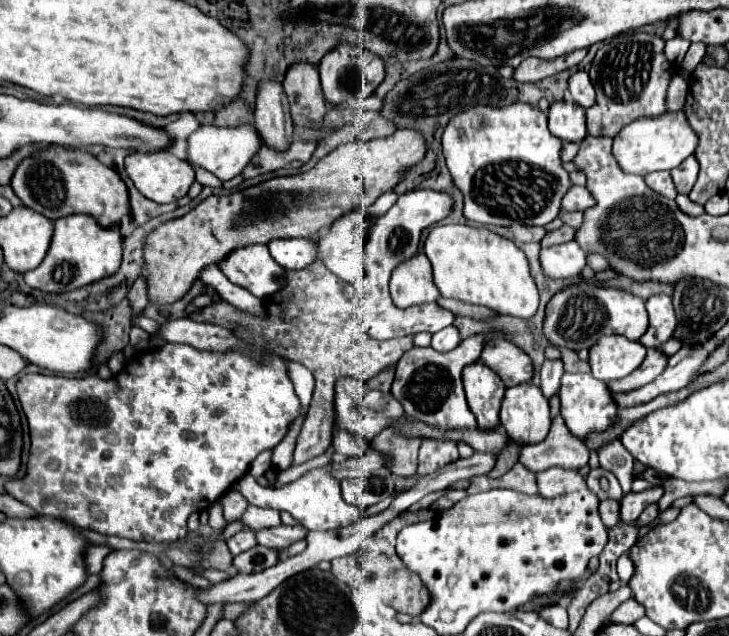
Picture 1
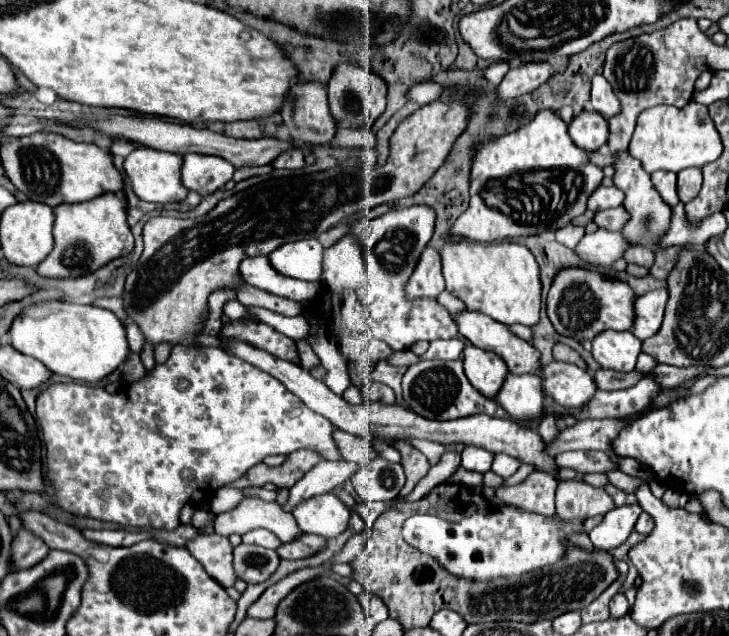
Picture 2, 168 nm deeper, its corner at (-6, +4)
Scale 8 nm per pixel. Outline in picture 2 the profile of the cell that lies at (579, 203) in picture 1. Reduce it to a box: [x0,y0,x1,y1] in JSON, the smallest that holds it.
[588,186,624,212]

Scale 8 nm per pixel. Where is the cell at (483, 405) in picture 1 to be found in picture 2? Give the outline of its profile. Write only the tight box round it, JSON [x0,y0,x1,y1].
[464,344,508,398]

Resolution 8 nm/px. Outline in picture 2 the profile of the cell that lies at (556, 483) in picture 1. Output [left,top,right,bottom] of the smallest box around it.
[556,480,614,524]

